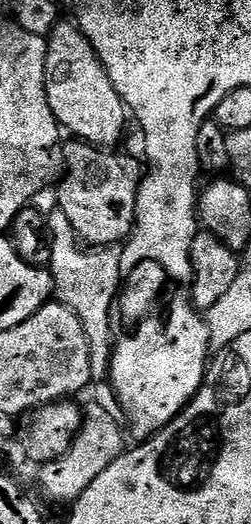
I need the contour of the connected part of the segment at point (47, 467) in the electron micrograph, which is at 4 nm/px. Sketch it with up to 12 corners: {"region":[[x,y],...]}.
{"region":[[94,401],[70,449],[39,468],[46,498],[71,505],[126,450]]}

